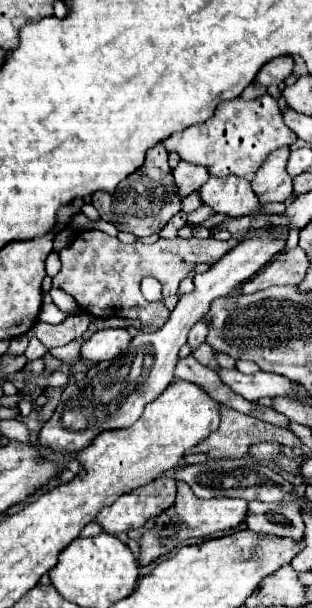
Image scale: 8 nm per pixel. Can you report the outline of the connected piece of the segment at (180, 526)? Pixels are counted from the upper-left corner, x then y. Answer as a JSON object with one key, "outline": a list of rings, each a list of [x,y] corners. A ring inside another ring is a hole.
{"outline":[[[180,482],[178,484],[178,494],[176,494],[176,502],[174,506],[170,506],[168,510],[164,510],[162,514],[156,516],[152,528],[148,528],[142,536],[142,540],[138,542],[140,546],[140,556],[136,558],[136,562],[140,566],[146,566],[154,560],[158,560],[160,556],[172,552],[180,542],[188,540],[188,538],[208,538],[214,532],[222,532],[222,530],[232,530],[236,528],[244,516],[246,516],[246,502],[244,500],[236,500],[236,498],[212,498],[212,500],[200,500],[192,494],[192,490]]]}

